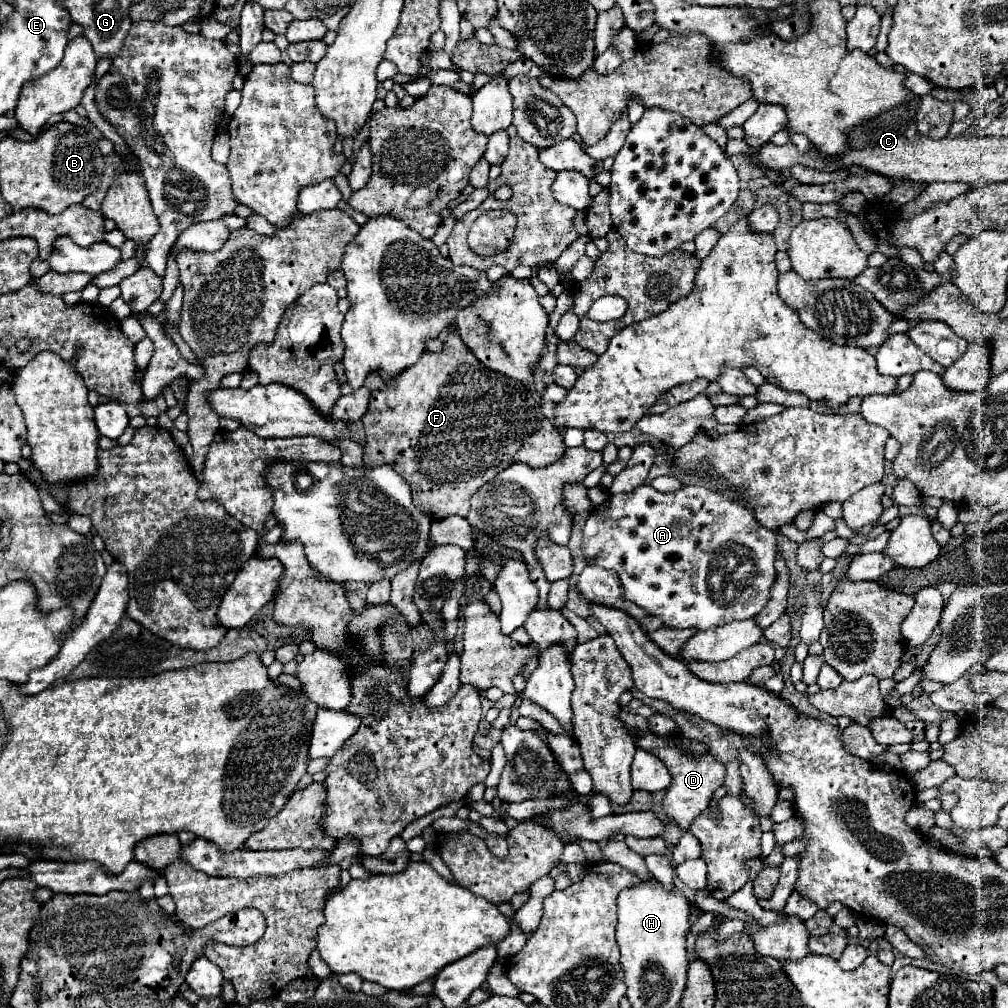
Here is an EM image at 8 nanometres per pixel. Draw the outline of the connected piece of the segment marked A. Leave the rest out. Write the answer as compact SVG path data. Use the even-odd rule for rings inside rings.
M643 484L631 494L611 496L591 512L583 528L581 548L589 564L615 570L625 588L625 598L659 616L665 626L707 630L733 620L753 618L767 604L769 588L775 580L775 544L775 530L761 526L745 504L725 494L711 492L707 486L683 486L677 492L663 494Z

